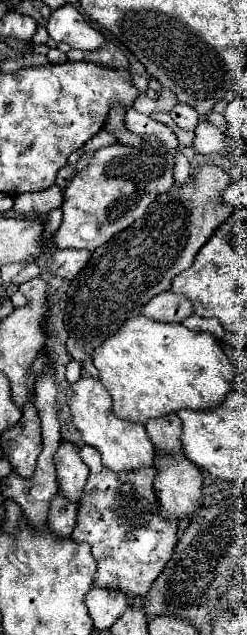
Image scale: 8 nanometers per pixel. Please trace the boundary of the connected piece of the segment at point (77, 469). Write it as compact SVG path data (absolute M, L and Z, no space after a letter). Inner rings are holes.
M63 439L55 455L55 467L57 467L59 493L75 503L81 503L89 467L79 457L79 445Z

